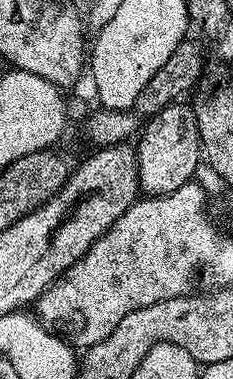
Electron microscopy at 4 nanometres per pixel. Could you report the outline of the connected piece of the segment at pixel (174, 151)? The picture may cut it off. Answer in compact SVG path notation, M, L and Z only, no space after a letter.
M175 103L164 107L141 126L140 136L136 141L136 152L138 187L143 194L152 197L168 195L184 187L184 183L195 180L200 158L203 156L198 115L193 108L189 109L182 104L186 103Z

